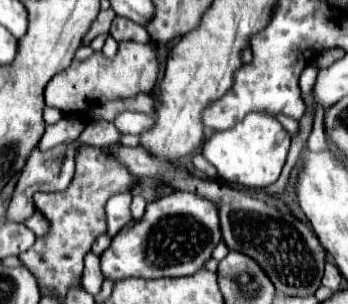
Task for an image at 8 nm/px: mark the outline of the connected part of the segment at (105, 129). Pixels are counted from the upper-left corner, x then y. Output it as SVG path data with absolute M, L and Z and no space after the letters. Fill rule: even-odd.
M90 122L86 126L86 130L80 134L80 138L76 140L78 146L80 144L92 144L92 146L118 146L120 144L120 130L114 126L114 122Z

